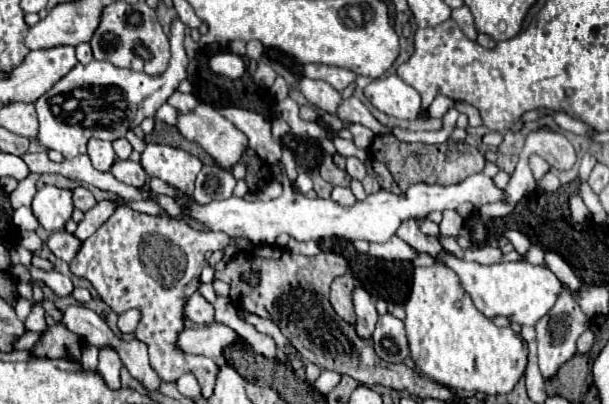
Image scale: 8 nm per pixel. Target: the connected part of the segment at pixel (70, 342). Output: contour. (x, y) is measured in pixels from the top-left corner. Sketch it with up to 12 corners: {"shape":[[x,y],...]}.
{"shape":[[56,323],[32,347],[34,357],[80,361],[84,341]]}

